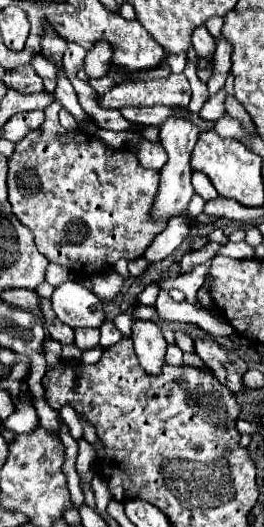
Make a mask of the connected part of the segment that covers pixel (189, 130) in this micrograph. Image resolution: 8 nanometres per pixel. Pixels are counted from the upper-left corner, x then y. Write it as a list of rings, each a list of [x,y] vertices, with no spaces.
[[[171,117],[171,121],[163,121],[163,125],[159,125],[159,139],[161,139],[161,145],[165,147],[165,151],[169,155],[169,161],[161,169],[161,185],[159,185],[155,207],[153,207],[153,213],[151,213],[155,219],[159,219],[159,217],[171,219],[171,217],[179,215],[181,211],[187,209],[191,197],[195,195],[193,185],[191,185],[189,159],[191,159],[191,151],[193,151],[195,143],[197,143],[197,135],[199,135],[199,129],[195,129],[195,125],[191,125],[187,121],[187,117],[183,117],[183,119]]]

